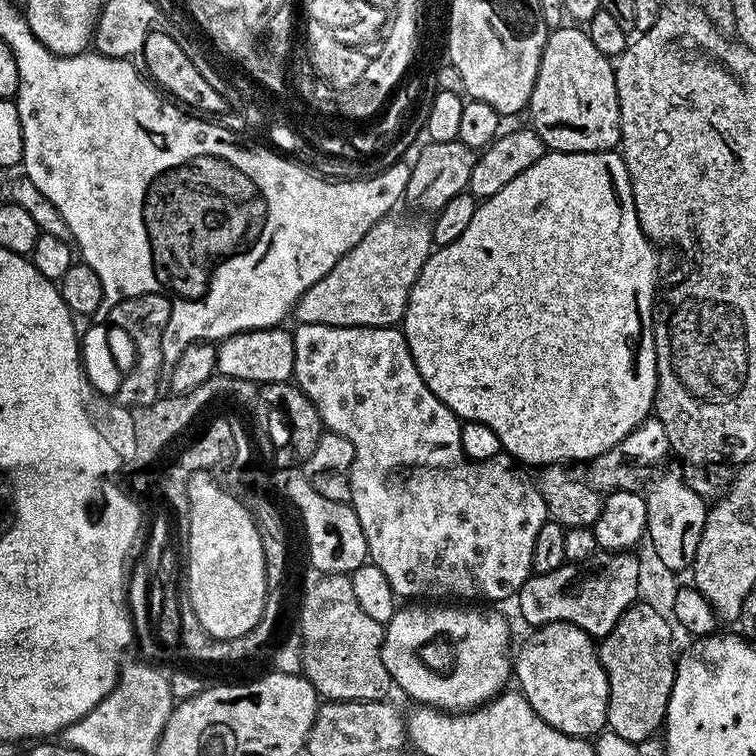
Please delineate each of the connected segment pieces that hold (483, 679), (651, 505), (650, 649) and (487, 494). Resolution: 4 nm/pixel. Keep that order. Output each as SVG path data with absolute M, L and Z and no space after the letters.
M416 602L413 608L397 607L395 614L390 618L390 622L384 629L384 649L382 658L386 662L386 670L392 676L392 683L398 689L401 688L410 699L416 700L417 705L443 710L453 714L463 714L473 708L478 708L482 704L499 696L505 691L507 680L511 681L514 676L514 660L508 657L508 624L496 612L479 612L476 606L464 606L468 608L444 608L448 606L436 606L440 608L423 608L423 603Z
M665 467L655 477L651 485L652 493L647 493L648 530L646 539L655 545L661 557L670 570L684 574L691 569L698 554L698 542L702 542L702 530L706 527L706 518L710 508L704 500L684 481L683 467Z
M637 602L618 618L614 630L599 645L608 679L606 728L626 742L643 745L643 740L650 739L659 728L661 731L665 723L678 667L678 653L671 638L666 620L653 607Z
M302 324L299 325L292 332L292 341L294 342L294 370L292 371L294 383L296 387L303 390L310 398L310 402L314 402L314 406L318 410L320 419L325 429L342 434L342 438L346 438L356 451L356 468L358 469L358 476L360 472L360 484L358 480L358 487L354 492L354 507L358 514L358 522L362 526L362 534L366 534L366 542L368 543L368 560L378 566L378 570L382 570L382 574L386 574L386 582L390 582L393 592L397 597L404 598L404 596L416 596L412 598L424 598L420 596L437 596L437 601L444 602L447 596L465 596L465 601L476 602L480 600L504 600L515 597L516 593L520 591L529 576L533 575L532 559L534 558L534 538L538 538L538 530L542 530L542 526L549 520L548 507L544 501L544 496L540 492L540 485L535 479L532 480L527 476L523 467L517 466L515 463L507 462L508 464L500 464L501 462L489 462L487 464L474 464L466 458L466 454L462 450L462 434L460 433L461 419L455 416L445 404L430 390L430 386L426 386L426 382L422 382L422 374L418 374L418 366L414 366L414 358L408 349L408 343L404 337L403 331L399 327L393 326L391 328L335 328L334 326L322 326L321 324Z

